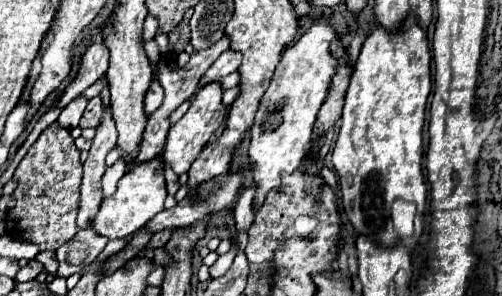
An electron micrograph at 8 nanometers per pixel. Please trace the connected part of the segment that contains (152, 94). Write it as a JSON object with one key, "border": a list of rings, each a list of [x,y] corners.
{"border":[[[153,82],[151,88],[147,90],[145,94],[145,112],[147,114],[153,114],[153,110],[157,110],[163,102],[163,90],[161,90],[161,84],[159,82]]]}

